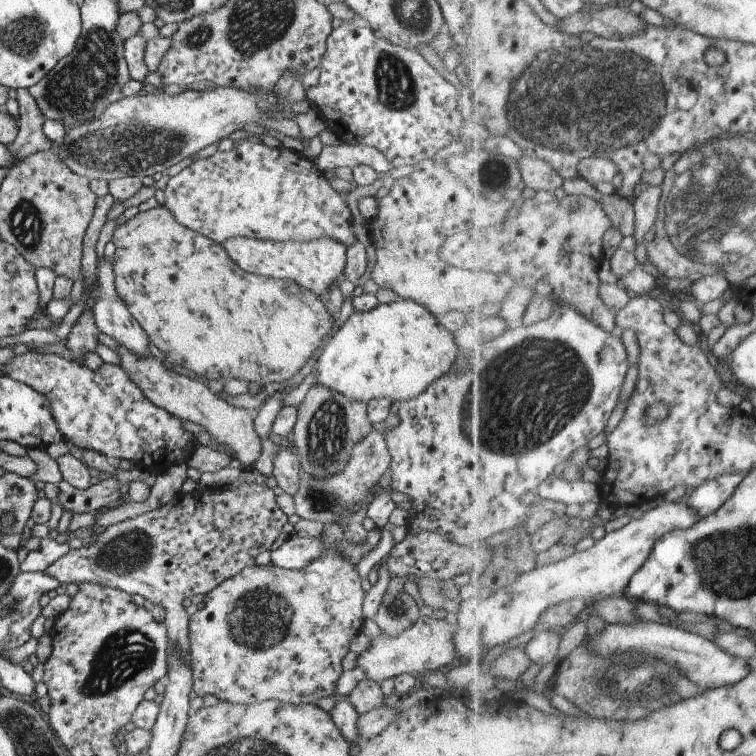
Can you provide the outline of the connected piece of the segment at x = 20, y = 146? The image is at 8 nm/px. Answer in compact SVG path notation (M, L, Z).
M28 89L18 90L18 101L18 131L15 140L7 144L7 150L17 163L34 152L43 152L54 146L41 131L44 118Z

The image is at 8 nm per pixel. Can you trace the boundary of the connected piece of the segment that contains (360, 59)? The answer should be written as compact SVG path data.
M343 22L333 28L318 65L317 84L305 89L305 97L315 104L321 120L348 145L364 144L378 150L391 168L417 166L421 160L440 157L443 149L458 144L464 136L464 120L458 110L460 85L454 74L439 75L413 48L383 40L361 22Z

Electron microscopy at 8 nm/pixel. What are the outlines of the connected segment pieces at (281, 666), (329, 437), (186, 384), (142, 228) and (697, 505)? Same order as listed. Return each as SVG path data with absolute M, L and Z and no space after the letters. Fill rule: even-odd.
M331 522L331 524L323 524L323 526L323 532L321 532L321 546L323 546L323 552L321 552L311 564L307 564L305 568L296 571L282 569L281 567L276 567L271 564L266 566L248 566L237 572L237 574L230 576L227 580L223 580L219 586L212 588L209 592L204 594L205 606L203 606L201 610L197 610L195 613L191 614L191 616L188 616L188 667L190 668L190 675L192 676L192 695L201 696L201 698L203 698L203 696L211 694L211 696L215 696L215 698L218 698L220 701L229 702L229 704L252 705L264 700L274 700L280 703L291 704L291 706L299 706L300 704L316 705L317 700L320 698L326 698L327 696L337 694L335 692L335 682L341 675L341 660L347 651L349 651L348 647L351 639L360 633L359 627L364 620L361 614L364 591L361 589L361 580L355 565L351 564L345 556L341 556L341 554L335 550L344 538L341 524Z
M312 385L297 405L297 418L293 425L293 446L302 474L325 478L343 470L355 442L371 432L366 403L345 398L325 386Z
M119 344L113 352L119 356L119 365L125 374L153 406L161 410L165 409L179 420L199 424L201 428L209 432L213 442L217 442L227 452L231 452L231 456L235 456L235 459L243 466L254 464L261 452L261 445L257 433L253 430L253 412L227 404L217 394L211 393L203 383L174 373L173 370L165 367L161 360L157 360L150 354L147 354L145 358L137 358L135 354L131 354L127 348Z
M157 205L147 211L138 212L133 218L118 224L114 228L110 241L115 245L111 267L117 296L121 298L121 302L125 304L129 314L139 323L147 340L161 350L167 360L195 372L197 376L204 376L209 380L244 380L248 383L256 383L259 387L272 382L284 382L291 378L309 360L313 352L320 346L321 338L333 326L334 319L325 307L325 301L317 298L313 292L302 289L292 280L253 276L253 274L247 274L247 272L239 270L220 244L179 224L164 205Z
M735 472L705 482L697 487L688 498L691 510L695 510L701 519L715 514L725 502L734 496L746 476L747 474L743 472Z

